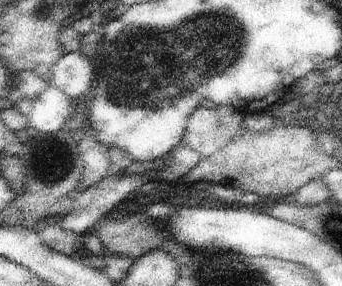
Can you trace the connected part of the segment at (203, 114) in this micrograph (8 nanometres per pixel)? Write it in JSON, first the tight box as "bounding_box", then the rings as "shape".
{"bounding_box":[185,105,244,155],"shape":[[[201,105],[186,120],[185,137],[189,145],[202,155],[219,151],[239,133],[244,114],[231,105],[213,109]]]}

